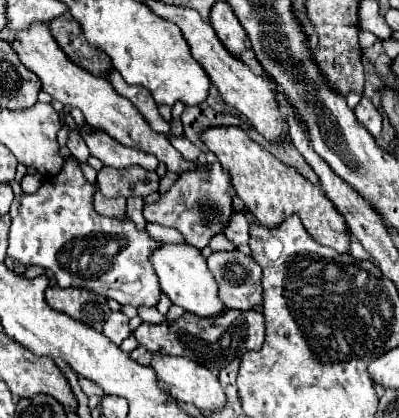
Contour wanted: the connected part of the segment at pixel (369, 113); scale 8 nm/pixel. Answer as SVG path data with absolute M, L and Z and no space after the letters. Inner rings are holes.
M362 98L362 102L354 110L358 124L362 124L374 138L380 136L382 132L382 114L374 108L374 104L368 98Z

